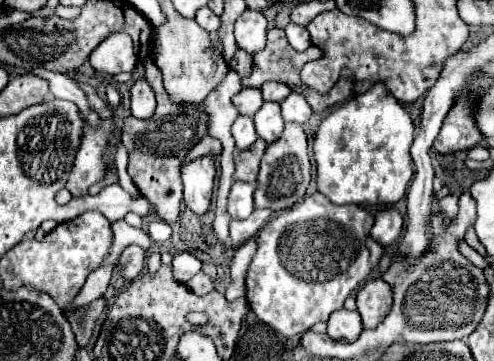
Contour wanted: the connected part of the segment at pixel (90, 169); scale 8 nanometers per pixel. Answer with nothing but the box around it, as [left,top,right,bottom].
[65,81,115,197]

